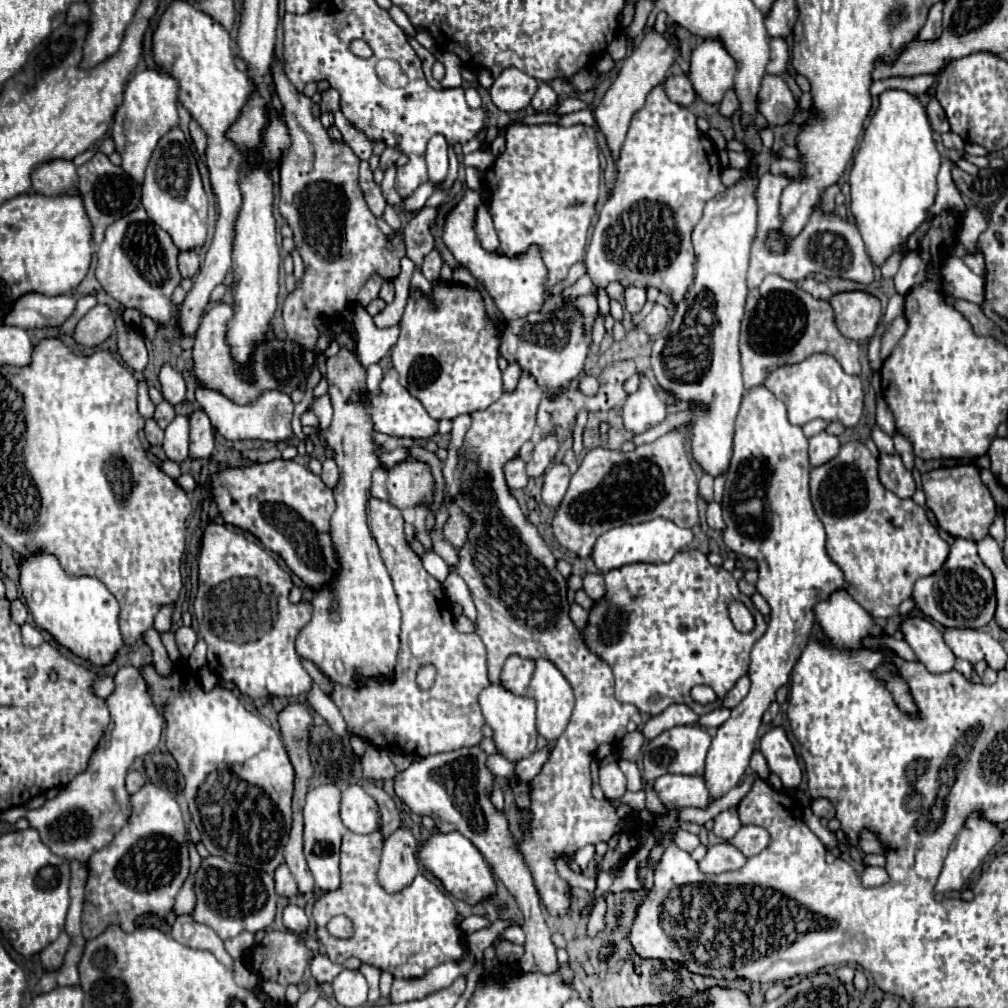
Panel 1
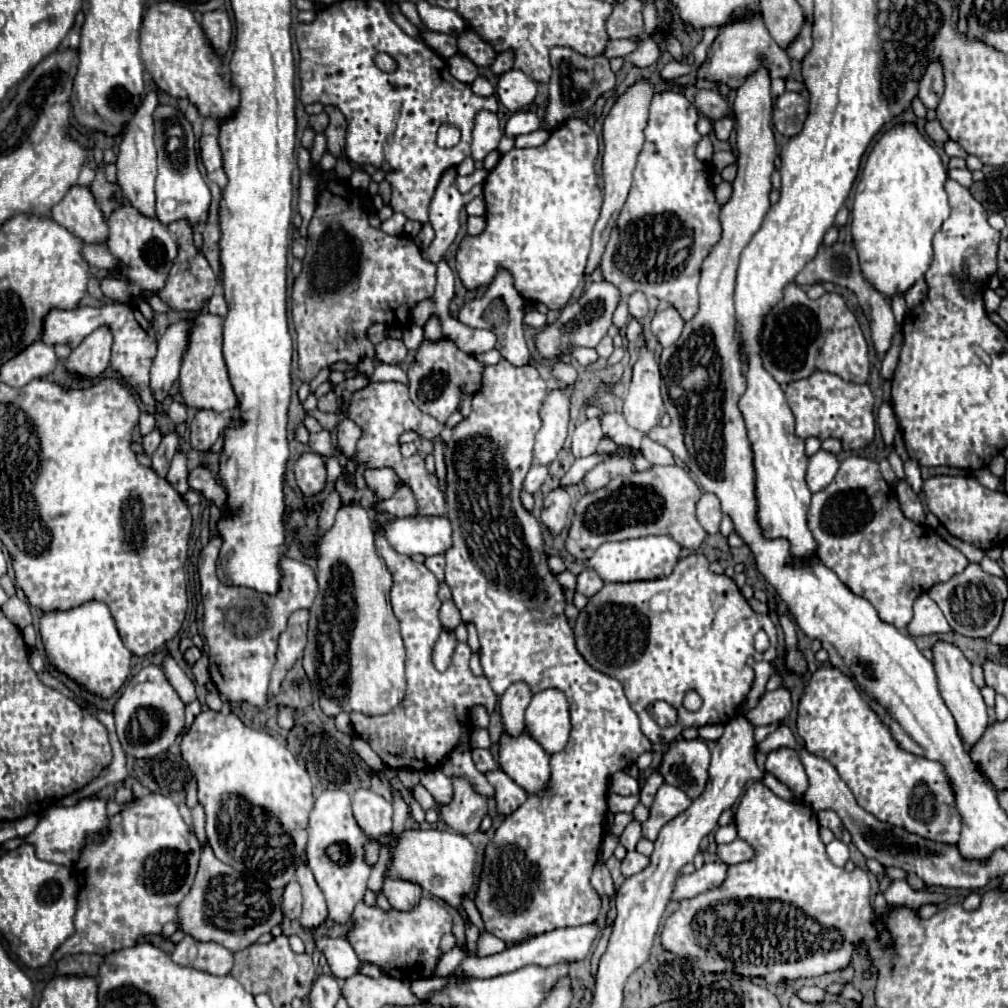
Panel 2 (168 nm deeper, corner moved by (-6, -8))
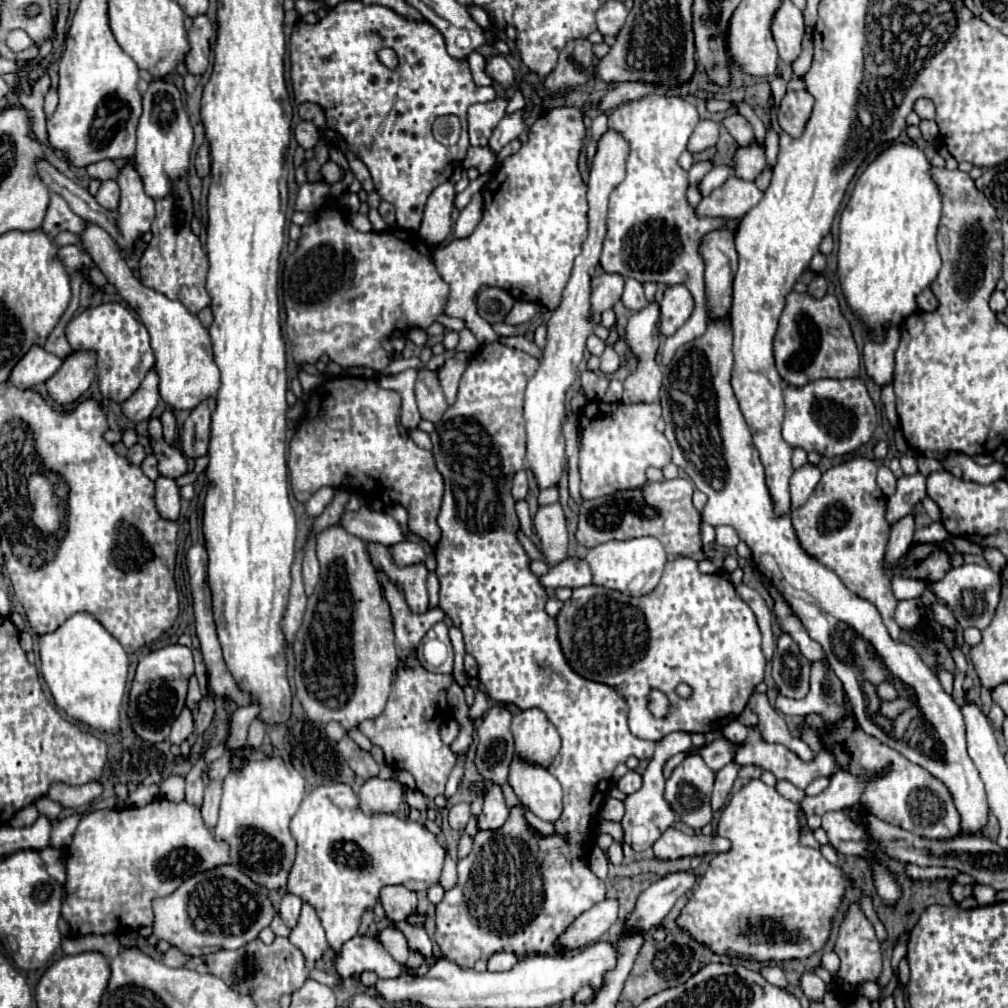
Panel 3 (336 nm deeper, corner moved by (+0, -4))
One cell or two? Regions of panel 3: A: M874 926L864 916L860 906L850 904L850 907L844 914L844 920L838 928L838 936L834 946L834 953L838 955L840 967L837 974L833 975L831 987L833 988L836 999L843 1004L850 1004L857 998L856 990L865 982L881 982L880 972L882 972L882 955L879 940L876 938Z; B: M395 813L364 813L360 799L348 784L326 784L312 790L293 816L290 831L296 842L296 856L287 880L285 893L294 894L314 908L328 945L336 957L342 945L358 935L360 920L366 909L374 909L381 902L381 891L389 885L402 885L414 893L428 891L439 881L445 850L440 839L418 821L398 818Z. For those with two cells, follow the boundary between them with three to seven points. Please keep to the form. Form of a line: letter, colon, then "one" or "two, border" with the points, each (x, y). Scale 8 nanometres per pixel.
A: one
B: one

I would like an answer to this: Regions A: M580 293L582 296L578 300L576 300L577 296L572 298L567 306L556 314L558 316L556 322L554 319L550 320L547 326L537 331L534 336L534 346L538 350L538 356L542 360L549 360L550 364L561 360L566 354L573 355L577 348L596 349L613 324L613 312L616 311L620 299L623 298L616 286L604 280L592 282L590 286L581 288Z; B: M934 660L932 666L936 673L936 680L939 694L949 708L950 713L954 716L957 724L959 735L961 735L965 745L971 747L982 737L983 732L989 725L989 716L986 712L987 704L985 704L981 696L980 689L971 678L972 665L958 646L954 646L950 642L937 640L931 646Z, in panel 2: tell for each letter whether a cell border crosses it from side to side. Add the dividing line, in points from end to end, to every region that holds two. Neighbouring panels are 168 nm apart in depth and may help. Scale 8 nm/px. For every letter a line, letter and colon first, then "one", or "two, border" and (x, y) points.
A: one
B: one

